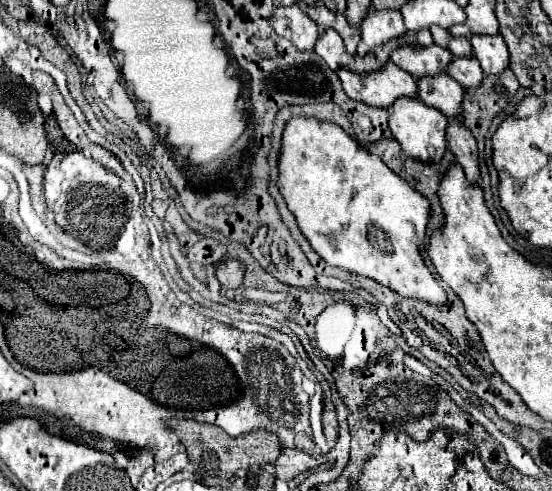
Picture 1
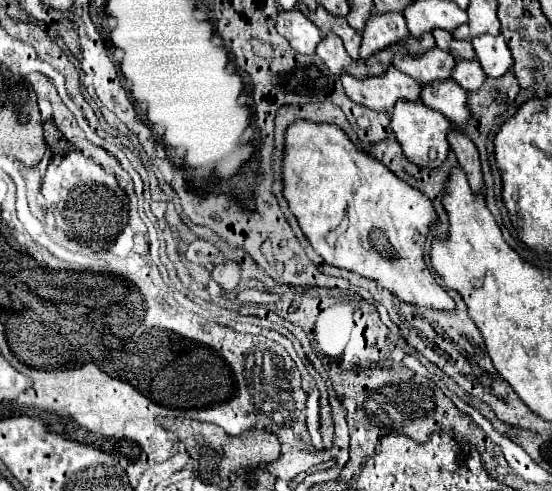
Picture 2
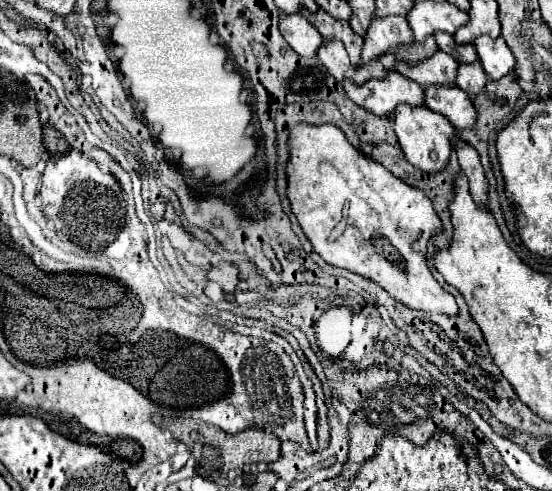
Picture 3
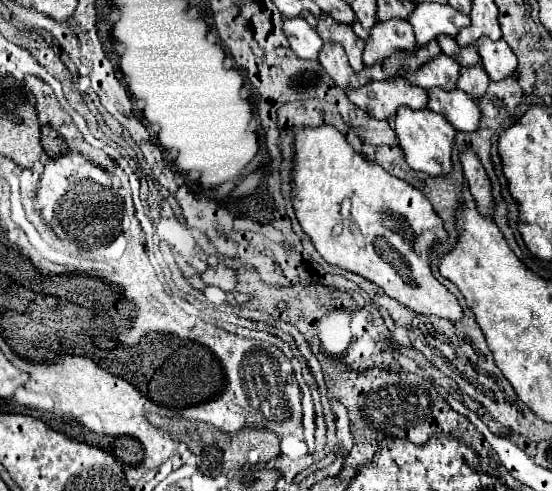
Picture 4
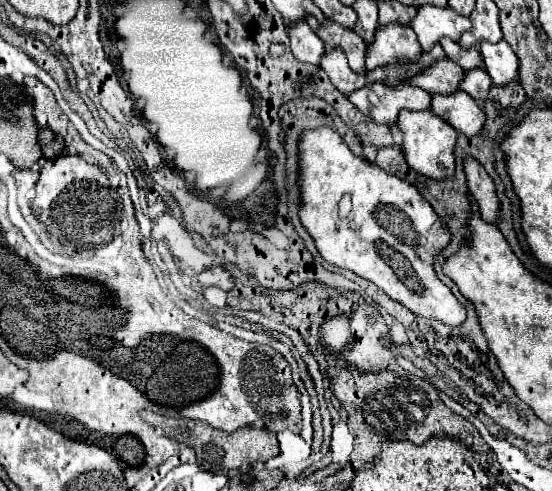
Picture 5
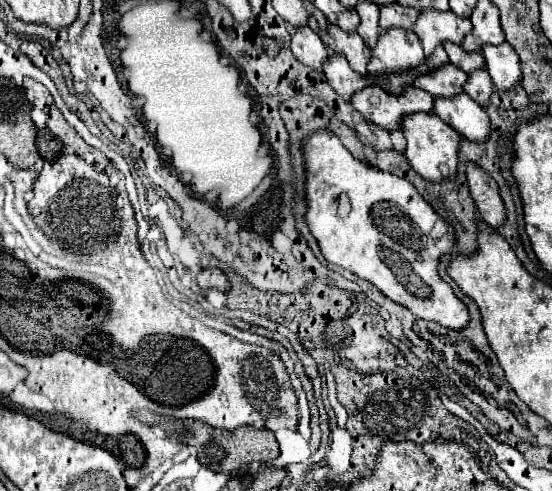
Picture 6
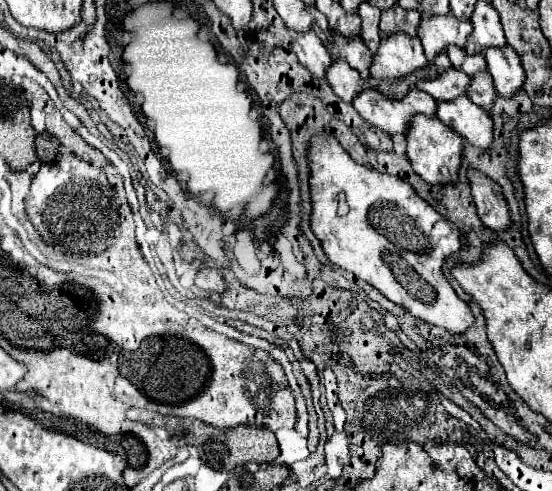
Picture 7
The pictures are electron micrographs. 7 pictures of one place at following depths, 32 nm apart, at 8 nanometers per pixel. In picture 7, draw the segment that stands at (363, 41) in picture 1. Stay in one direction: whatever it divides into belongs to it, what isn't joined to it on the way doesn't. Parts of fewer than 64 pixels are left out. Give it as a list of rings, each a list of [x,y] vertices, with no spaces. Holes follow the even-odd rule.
[[[402,32],[382,36],[376,54],[372,56],[370,76],[376,78],[400,78],[426,64],[424,48],[416,36]]]

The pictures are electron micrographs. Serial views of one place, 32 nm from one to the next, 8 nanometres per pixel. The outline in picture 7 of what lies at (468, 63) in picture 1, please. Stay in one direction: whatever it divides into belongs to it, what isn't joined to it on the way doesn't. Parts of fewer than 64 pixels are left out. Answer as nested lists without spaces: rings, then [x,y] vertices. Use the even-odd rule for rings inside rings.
[[[478,72],[472,76],[472,82],[468,86],[468,98],[482,106],[484,110],[488,110],[492,106],[492,100],[496,96],[494,84],[492,84],[492,76],[488,76],[488,72]]]

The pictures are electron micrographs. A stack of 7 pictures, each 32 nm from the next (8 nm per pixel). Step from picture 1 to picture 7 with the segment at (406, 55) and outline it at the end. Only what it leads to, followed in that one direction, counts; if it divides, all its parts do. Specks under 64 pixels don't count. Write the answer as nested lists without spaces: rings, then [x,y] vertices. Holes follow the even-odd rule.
[[[448,68],[446,72],[438,74],[436,78],[422,78],[416,82],[416,88],[428,92],[436,100],[454,100],[462,94],[466,94],[466,88],[470,84],[470,76],[456,70]]]

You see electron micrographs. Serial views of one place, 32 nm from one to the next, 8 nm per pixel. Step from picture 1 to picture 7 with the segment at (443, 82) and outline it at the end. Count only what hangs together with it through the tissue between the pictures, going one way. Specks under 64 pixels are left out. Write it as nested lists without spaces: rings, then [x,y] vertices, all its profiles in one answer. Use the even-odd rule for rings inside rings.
[[[468,96],[436,104],[436,116],[454,132],[464,136],[478,148],[488,148],[492,142],[492,120],[486,110],[476,106]]]

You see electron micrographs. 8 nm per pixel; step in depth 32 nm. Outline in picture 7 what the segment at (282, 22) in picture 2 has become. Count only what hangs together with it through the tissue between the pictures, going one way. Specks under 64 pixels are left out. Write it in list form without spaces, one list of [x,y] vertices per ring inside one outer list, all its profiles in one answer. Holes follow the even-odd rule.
[[[314,30],[296,34],[292,40],[292,50],[298,56],[300,64],[304,64],[312,72],[312,76],[324,78],[324,72],[326,72],[328,64],[332,62],[332,58]]]

